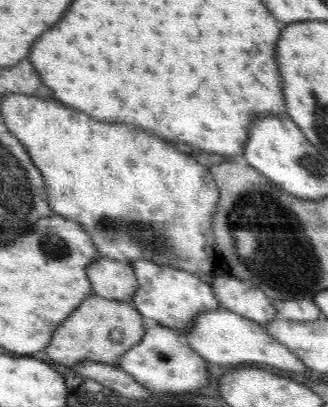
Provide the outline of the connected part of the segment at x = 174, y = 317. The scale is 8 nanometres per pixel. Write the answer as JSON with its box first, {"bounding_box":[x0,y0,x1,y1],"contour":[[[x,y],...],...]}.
{"bounding_box":[126,259,221,332],"contour":[[[136,259],[130,265],[138,278],[138,289],[126,302],[132,303],[149,323],[154,320],[159,325],[182,332],[194,325],[200,313],[221,308],[220,300],[214,294],[211,284],[204,283],[189,271],[145,259]]]}

